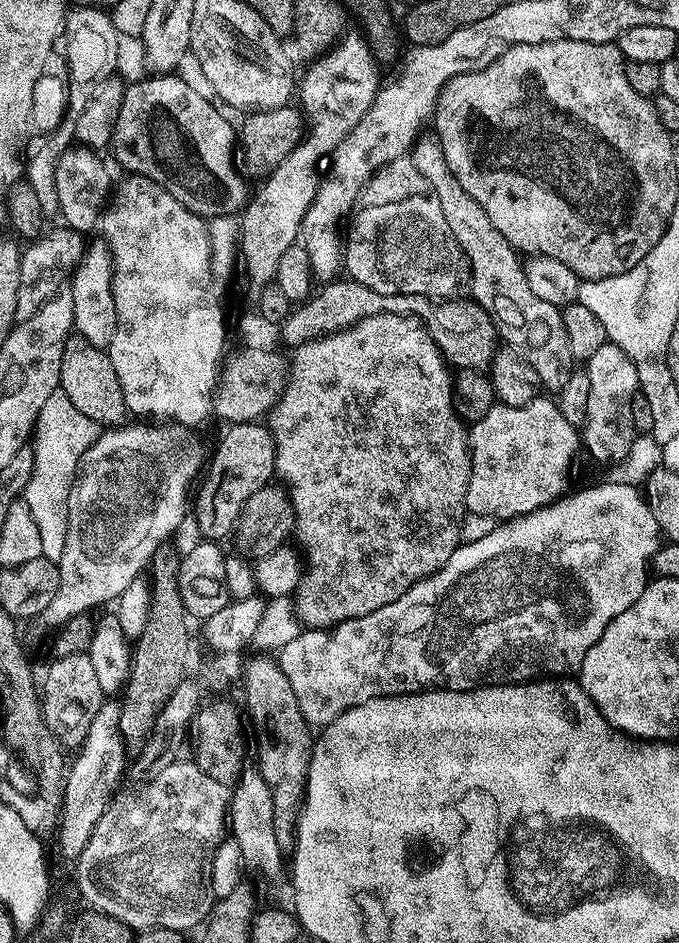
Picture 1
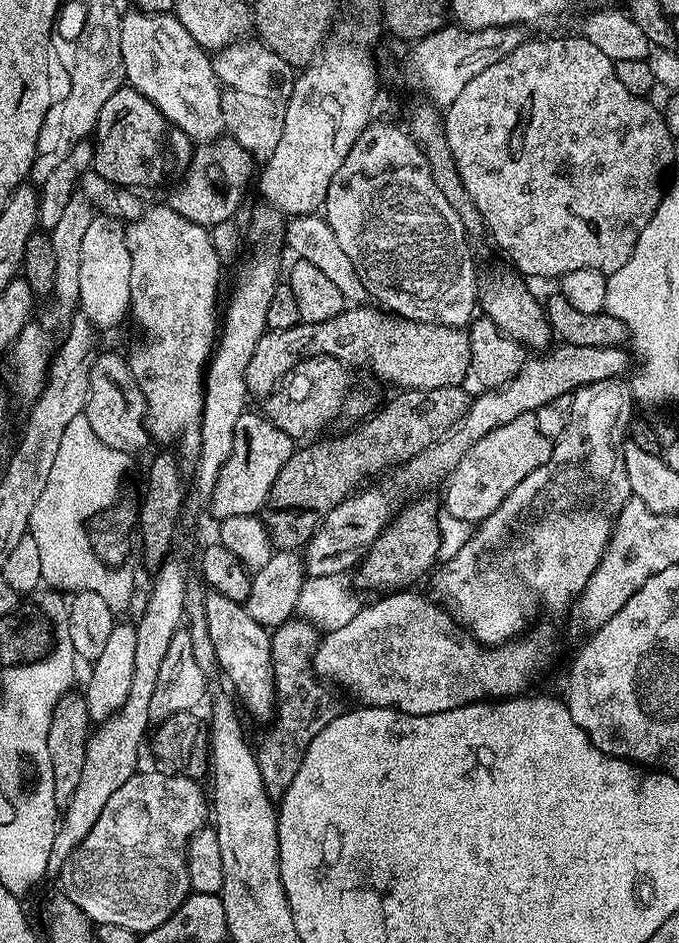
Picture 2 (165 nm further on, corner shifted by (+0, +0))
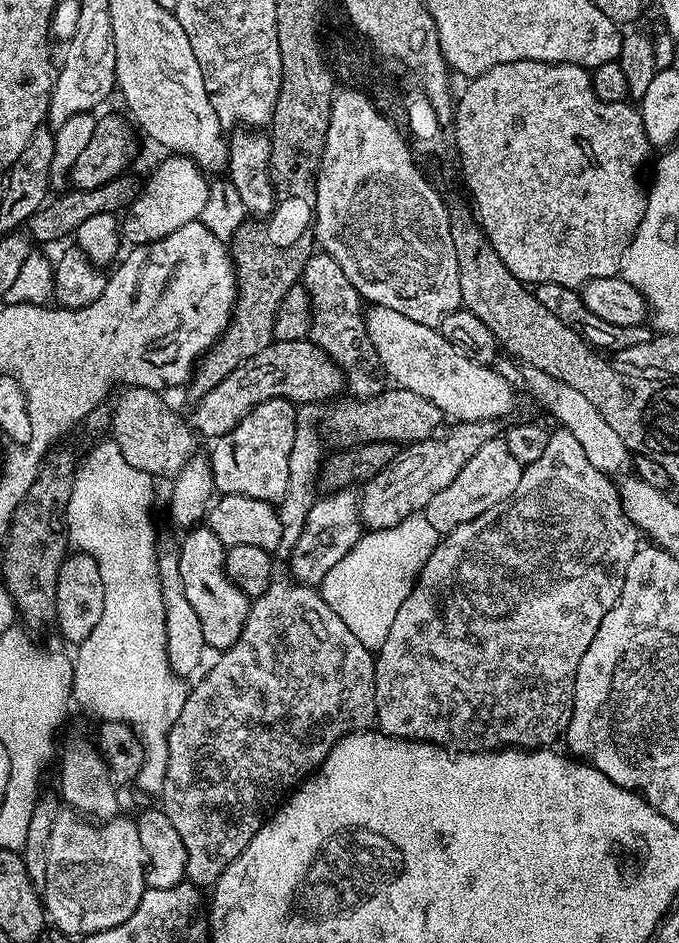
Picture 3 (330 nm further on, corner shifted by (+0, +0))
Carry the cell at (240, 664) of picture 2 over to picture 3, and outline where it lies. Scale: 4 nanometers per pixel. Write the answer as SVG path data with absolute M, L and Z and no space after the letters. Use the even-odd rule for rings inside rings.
M196 526L187 531L179 541L180 569L182 570L182 586L186 589L186 599L198 614L198 622L202 622L202 638L209 649L223 650L238 642L238 634L242 634L242 626L248 617L250 598L230 582L224 565L225 546L218 534L211 532L206 526Z

